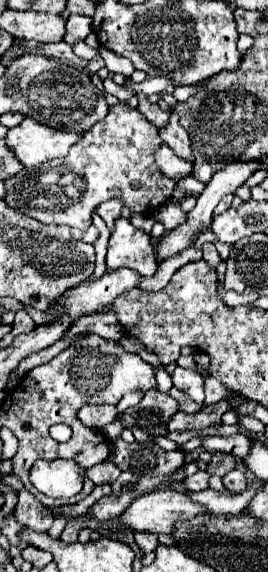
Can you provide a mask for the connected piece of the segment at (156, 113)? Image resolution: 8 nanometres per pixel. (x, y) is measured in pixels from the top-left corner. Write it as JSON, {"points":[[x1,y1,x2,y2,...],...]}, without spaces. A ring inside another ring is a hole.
{"points":[[138,94,138,100,140,100,140,106,138,106,138,108,142,110,142,114,144,114,152,124,164,126,164,124,168,122,168,114,164,114,158,104,152,104,146,94]]}

